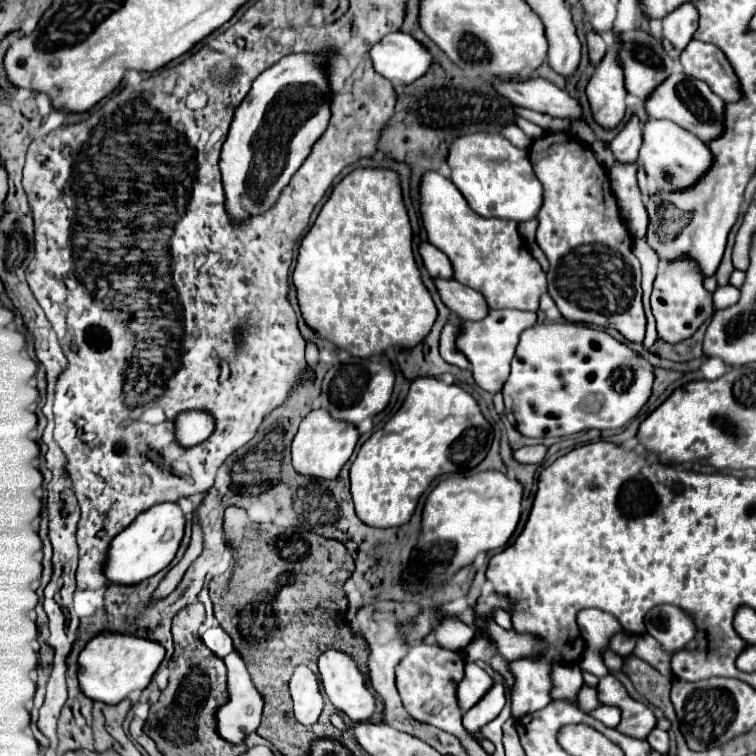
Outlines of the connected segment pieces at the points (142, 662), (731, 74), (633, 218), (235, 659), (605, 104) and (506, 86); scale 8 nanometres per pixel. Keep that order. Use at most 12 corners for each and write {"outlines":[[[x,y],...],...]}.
{"outlines":[[[104,631],[78,655],[92,701],[142,691],[166,651],[160,643]],[[692,39],[680,61],[728,103],[742,99],[740,79],[722,49]],[[614,161],[608,173],[634,239],[648,213],[636,185],[638,163]],[[238,651],[226,655],[230,701],[218,733],[240,743],[259,727],[264,701]],[[620,31],[586,87],[594,119],[616,127],[626,111]],[[496,79],[518,107],[582,121],[582,105],[546,79]]]}

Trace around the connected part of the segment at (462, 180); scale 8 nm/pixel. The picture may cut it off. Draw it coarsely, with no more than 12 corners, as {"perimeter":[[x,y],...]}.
{"perimeter":[[502,135],[450,145],[452,183],[482,217],[530,221],[544,189]]}

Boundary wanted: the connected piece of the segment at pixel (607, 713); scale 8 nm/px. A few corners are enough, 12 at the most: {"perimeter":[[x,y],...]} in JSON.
{"perimeter":[[602,705],[590,715],[606,727],[616,727],[620,709],[614,705]]}

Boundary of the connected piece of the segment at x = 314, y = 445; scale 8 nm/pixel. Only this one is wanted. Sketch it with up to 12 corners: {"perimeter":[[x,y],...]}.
{"perimeter":[[324,409],[302,419],[292,465],[334,479],[360,431]]}

